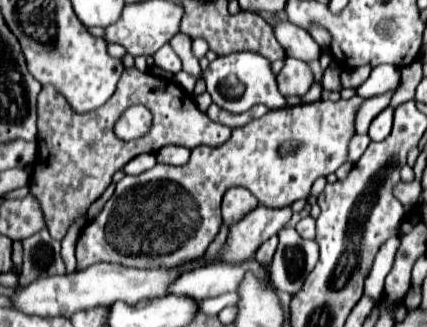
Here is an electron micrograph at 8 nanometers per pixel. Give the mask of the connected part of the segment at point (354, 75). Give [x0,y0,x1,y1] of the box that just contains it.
[341,66,370,88]

